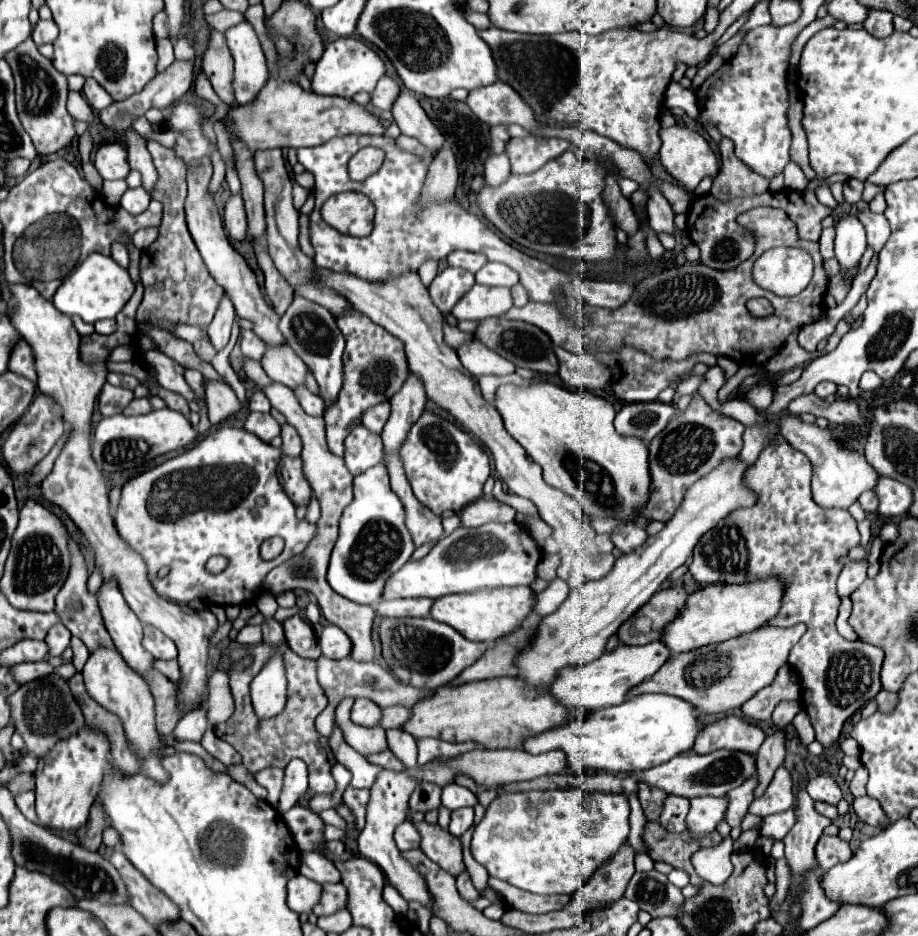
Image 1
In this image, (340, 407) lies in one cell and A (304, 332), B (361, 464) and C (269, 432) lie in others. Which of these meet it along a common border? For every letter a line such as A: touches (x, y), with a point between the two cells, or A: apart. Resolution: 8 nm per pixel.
A: touches (343, 360)
B: touches (345, 438)
C: apart

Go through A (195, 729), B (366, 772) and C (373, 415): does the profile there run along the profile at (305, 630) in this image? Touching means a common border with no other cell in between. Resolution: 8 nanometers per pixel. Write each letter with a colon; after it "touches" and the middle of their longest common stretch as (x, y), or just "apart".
A: apart
B: apart
C: apart

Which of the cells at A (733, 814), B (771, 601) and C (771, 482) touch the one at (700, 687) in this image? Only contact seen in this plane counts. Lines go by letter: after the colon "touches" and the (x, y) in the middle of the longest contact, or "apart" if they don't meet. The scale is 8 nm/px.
A: apart
B: touches (721, 641)
C: touches (798, 640)

